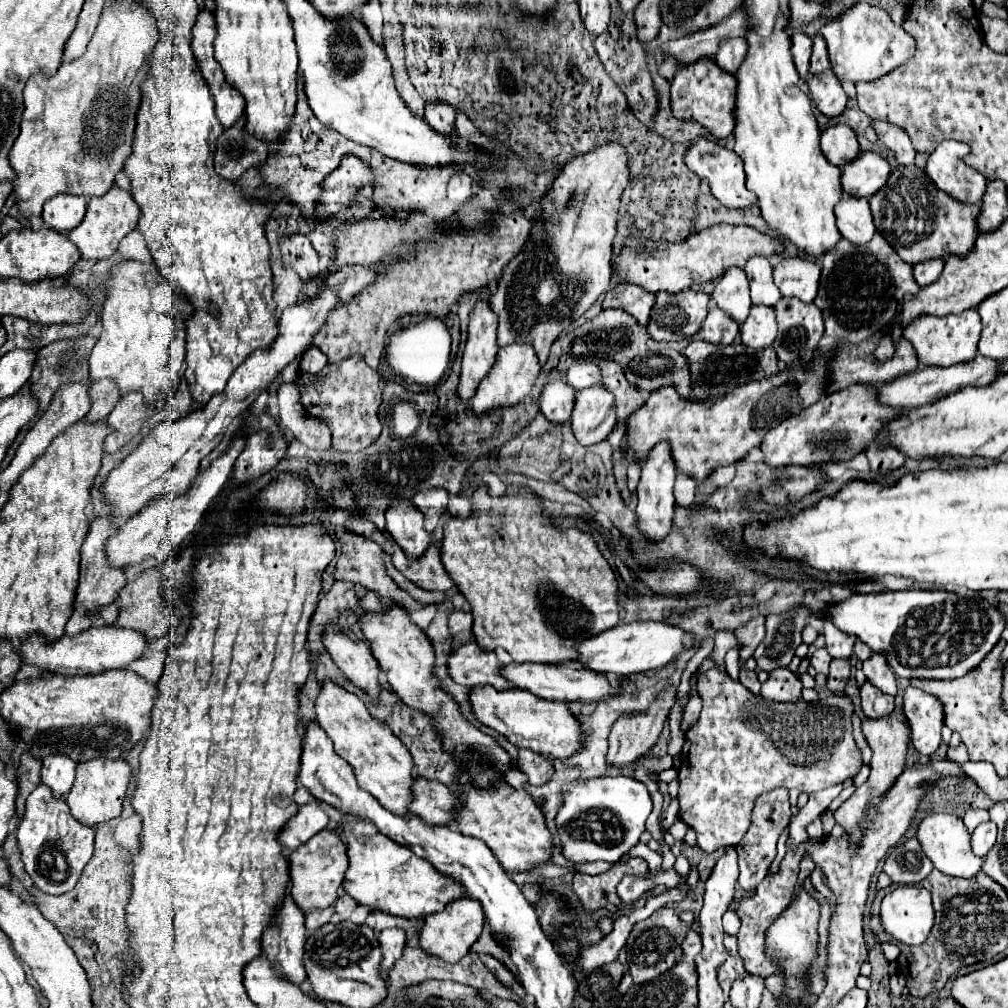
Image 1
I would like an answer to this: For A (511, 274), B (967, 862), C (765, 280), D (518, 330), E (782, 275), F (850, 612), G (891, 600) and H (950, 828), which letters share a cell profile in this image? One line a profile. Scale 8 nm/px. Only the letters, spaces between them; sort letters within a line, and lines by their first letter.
A D
B H
C
E
F G

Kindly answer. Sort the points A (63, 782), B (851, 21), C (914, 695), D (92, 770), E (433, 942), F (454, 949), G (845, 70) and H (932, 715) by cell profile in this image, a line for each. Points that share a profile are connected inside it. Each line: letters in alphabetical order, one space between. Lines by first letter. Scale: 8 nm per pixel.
A
B G
C H
D
E F

